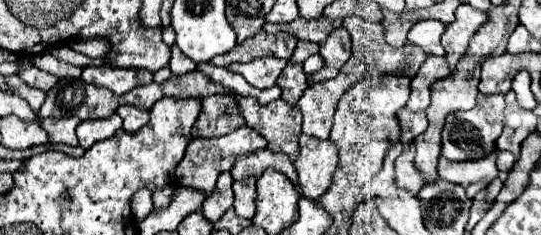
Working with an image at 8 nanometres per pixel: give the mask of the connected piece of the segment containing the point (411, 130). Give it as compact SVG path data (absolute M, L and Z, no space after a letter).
M406 108L398 110L398 122L402 126L402 136L400 136L402 140L414 140L428 126L426 112L412 112Z

